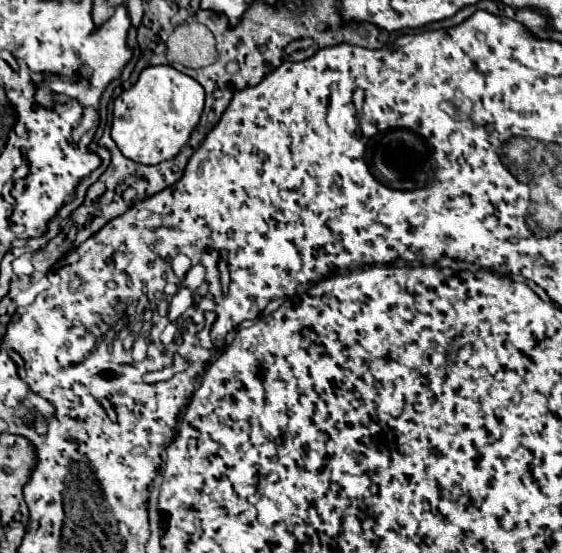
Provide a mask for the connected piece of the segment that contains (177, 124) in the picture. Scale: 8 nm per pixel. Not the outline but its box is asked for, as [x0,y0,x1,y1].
[111,65,205,165]

